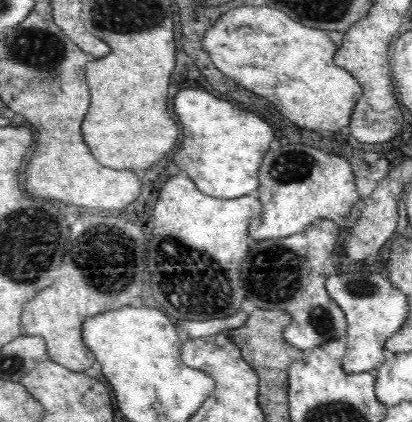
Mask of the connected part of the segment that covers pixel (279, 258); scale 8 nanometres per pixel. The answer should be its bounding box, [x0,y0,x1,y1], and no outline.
[242,218,347,352]

